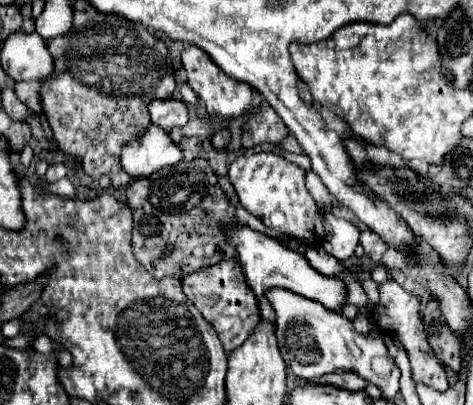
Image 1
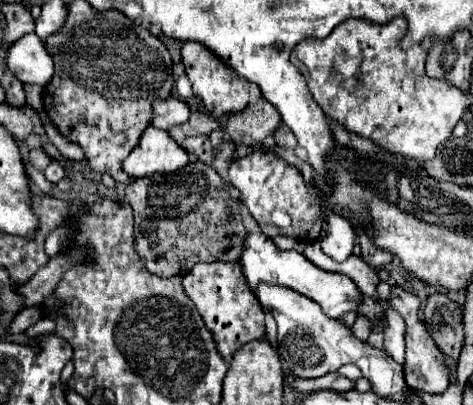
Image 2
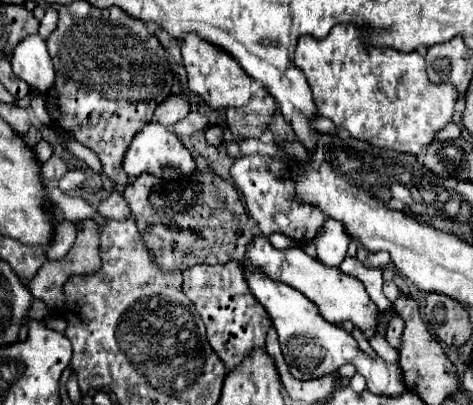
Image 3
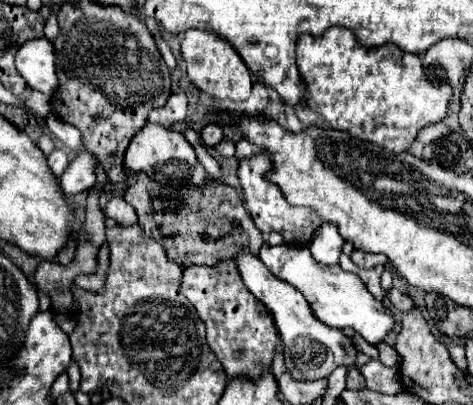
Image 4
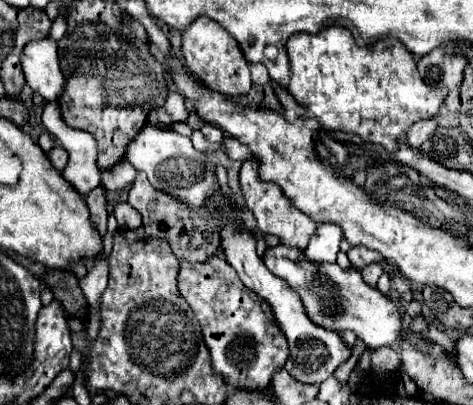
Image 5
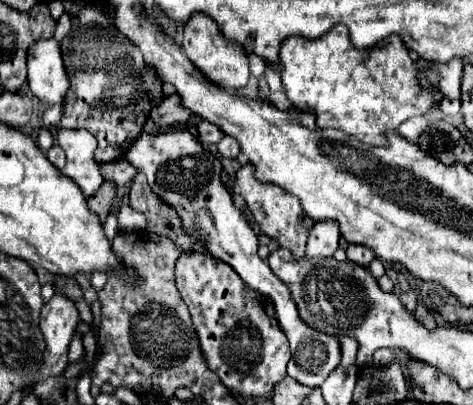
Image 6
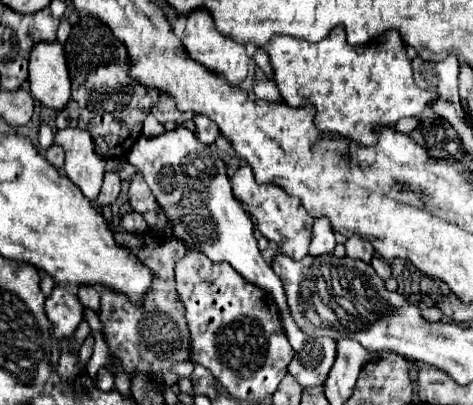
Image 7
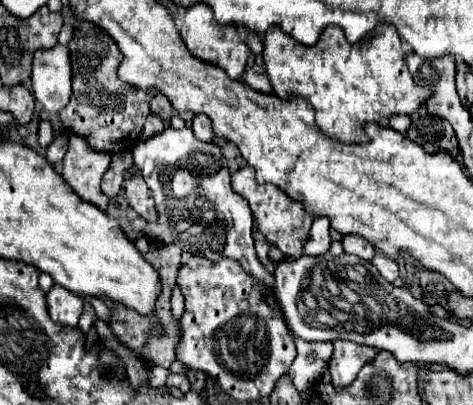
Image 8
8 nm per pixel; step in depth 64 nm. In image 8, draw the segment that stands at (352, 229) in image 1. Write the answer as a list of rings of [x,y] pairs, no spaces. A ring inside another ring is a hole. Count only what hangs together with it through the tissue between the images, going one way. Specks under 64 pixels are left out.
[[[320,216],[312,224],[310,238],[308,238],[308,244],[304,246],[304,252],[310,254],[310,256],[320,256],[320,254],[330,250],[330,242],[332,242],[332,238],[330,238],[330,220]]]

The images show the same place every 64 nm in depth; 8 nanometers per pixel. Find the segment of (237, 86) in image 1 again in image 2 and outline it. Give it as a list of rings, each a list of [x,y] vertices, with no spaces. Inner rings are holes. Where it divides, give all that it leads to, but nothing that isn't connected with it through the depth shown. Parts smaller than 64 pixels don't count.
[[[186,42],[182,46],[182,62],[186,66],[186,76],[192,84],[194,94],[204,102],[210,116],[220,118],[224,114],[236,114],[248,106],[250,82],[240,80],[240,76],[232,76],[232,72],[228,72],[228,68],[224,68],[224,64],[220,64],[220,60],[216,60],[216,56],[208,52],[208,48],[202,48],[202,44],[196,42]]]

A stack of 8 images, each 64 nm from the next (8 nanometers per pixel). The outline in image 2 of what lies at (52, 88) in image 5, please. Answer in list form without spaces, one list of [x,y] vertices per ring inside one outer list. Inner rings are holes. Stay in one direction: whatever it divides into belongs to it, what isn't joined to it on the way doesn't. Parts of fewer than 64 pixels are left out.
[[[34,32],[10,44],[6,66],[24,84],[46,86],[54,76],[52,56],[46,52],[44,42]]]

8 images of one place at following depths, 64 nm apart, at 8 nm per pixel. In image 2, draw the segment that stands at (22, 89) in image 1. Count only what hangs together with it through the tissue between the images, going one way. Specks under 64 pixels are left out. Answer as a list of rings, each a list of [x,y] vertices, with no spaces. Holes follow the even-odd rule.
[[[24,84],[24,92],[26,92],[28,106],[32,106],[34,110],[42,110],[42,86]]]

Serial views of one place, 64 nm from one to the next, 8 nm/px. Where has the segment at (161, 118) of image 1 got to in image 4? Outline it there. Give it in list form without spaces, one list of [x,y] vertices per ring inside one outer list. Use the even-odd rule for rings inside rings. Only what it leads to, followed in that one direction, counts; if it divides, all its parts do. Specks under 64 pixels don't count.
[[[172,94],[160,112],[164,112],[166,124],[182,122],[186,118],[186,96],[184,94]]]

